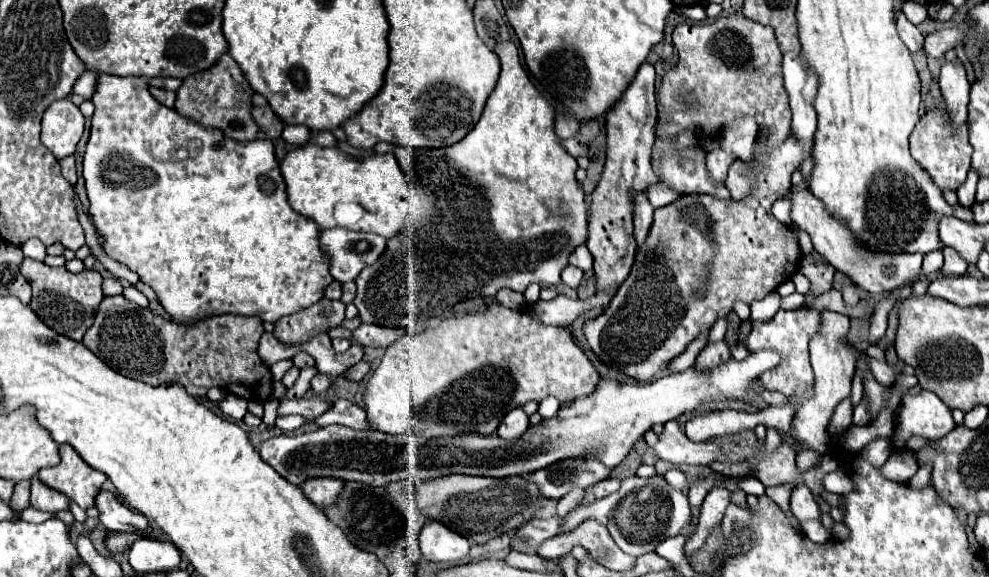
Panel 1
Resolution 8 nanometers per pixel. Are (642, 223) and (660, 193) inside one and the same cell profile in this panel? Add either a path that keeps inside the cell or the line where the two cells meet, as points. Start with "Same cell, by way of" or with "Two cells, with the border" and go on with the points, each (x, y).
Two cells, with the border (646, 191), (647, 197), (649, 198), (649, 201), (651, 202), (651, 205), (654, 207), (654, 209)

